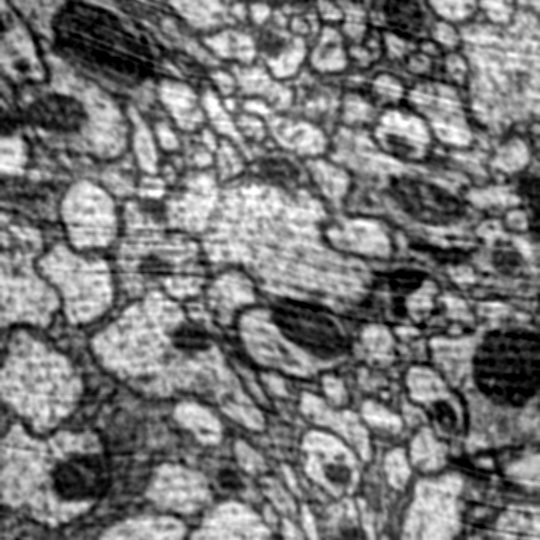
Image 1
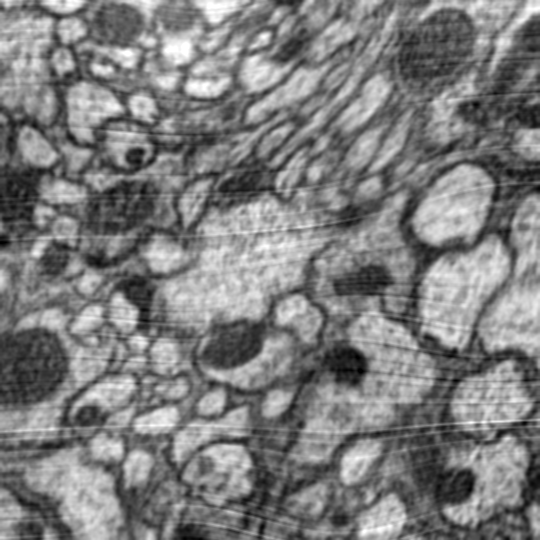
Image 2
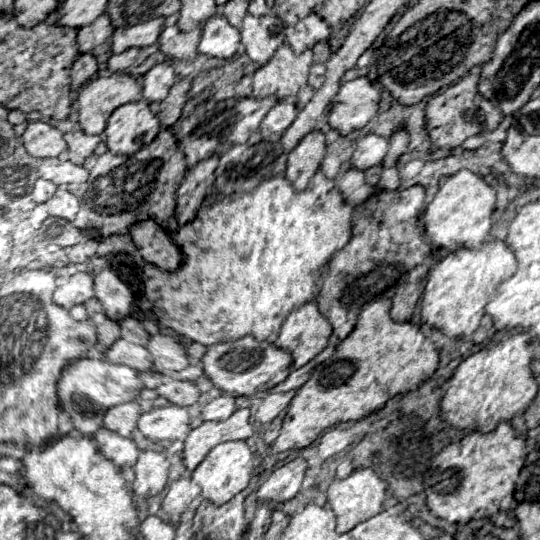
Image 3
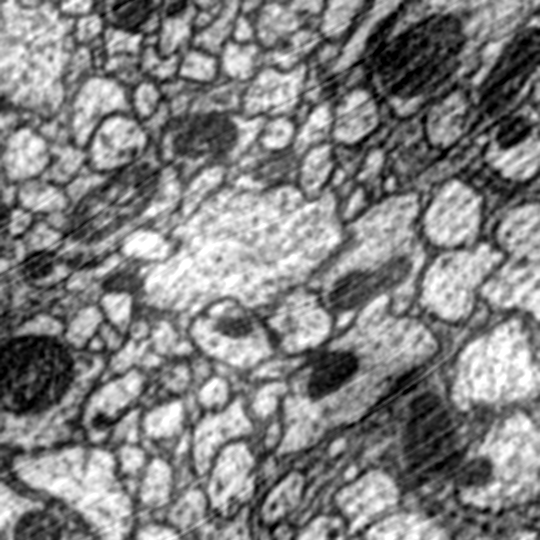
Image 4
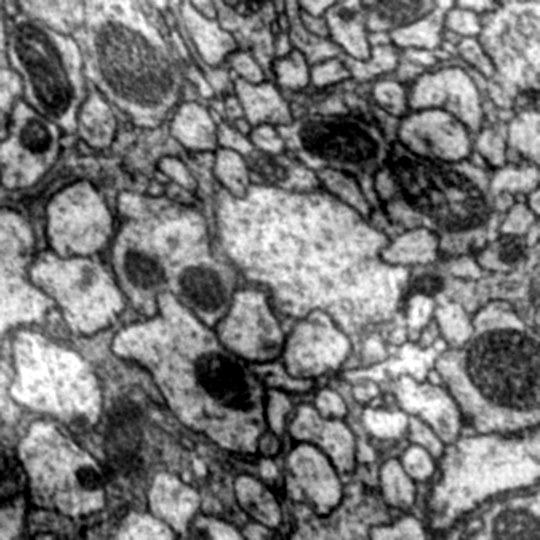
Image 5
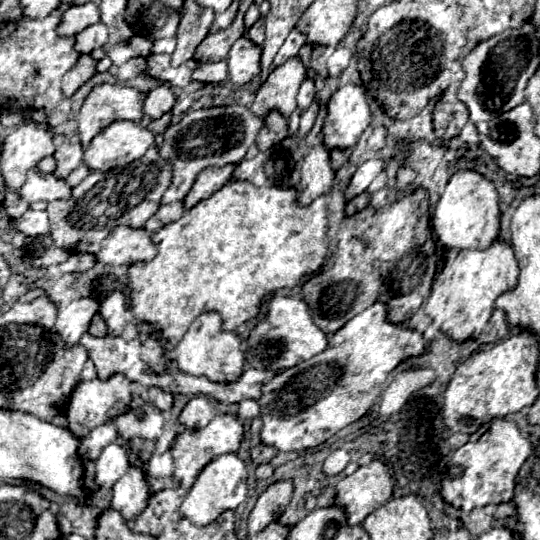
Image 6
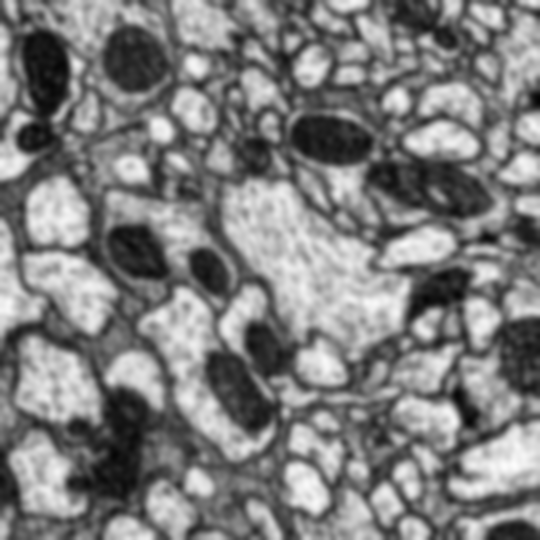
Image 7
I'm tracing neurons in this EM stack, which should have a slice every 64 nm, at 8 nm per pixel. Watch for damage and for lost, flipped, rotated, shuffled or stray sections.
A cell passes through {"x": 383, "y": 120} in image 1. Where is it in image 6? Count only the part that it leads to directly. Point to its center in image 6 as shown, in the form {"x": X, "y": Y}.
{"x": 120, "y": 144}

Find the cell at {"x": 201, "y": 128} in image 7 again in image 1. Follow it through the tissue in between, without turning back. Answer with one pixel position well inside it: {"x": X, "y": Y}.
{"x": 180, "y": 99}

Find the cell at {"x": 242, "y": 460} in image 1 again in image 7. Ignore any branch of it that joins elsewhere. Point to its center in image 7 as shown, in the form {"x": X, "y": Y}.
{"x": 261, "y": 516}

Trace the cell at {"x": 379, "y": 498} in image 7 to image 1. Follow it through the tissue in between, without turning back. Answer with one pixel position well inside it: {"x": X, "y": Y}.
{"x": 398, "y": 472}

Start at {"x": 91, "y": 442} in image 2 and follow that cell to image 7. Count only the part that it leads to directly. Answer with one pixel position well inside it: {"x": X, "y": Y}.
{"x": 405, "y": 475}

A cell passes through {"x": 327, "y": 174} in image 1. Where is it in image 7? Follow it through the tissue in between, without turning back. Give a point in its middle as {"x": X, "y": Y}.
{"x": 311, "y": 186}

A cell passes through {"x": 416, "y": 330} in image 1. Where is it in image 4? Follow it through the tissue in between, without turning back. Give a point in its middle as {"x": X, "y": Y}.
{"x": 139, "y": 329}

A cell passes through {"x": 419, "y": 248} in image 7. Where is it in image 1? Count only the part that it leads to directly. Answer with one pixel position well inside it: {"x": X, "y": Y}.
{"x": 369, "y": 238}

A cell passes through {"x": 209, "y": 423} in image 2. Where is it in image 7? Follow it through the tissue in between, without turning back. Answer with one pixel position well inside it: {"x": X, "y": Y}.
{"x": 328, "y": 453}

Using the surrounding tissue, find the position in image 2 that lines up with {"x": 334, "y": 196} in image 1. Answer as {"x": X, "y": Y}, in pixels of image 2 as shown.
{"x": 187, "y": 214}

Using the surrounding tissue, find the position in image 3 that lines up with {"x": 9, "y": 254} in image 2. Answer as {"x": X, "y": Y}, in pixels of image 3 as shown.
{"x": 7, "y": 224}

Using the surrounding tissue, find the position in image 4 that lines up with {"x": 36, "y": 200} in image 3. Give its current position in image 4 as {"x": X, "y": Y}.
{"x": 17, "y": 237}

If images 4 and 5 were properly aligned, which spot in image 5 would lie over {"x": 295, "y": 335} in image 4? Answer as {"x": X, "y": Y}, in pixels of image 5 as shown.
{"x": 250, "y": 339}

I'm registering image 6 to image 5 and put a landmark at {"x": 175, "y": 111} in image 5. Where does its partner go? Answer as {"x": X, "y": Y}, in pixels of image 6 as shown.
{"x": 368, "y": 95}

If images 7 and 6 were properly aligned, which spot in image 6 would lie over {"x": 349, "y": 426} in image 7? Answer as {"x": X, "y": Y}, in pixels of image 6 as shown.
{"x": 171, "y": 418}

